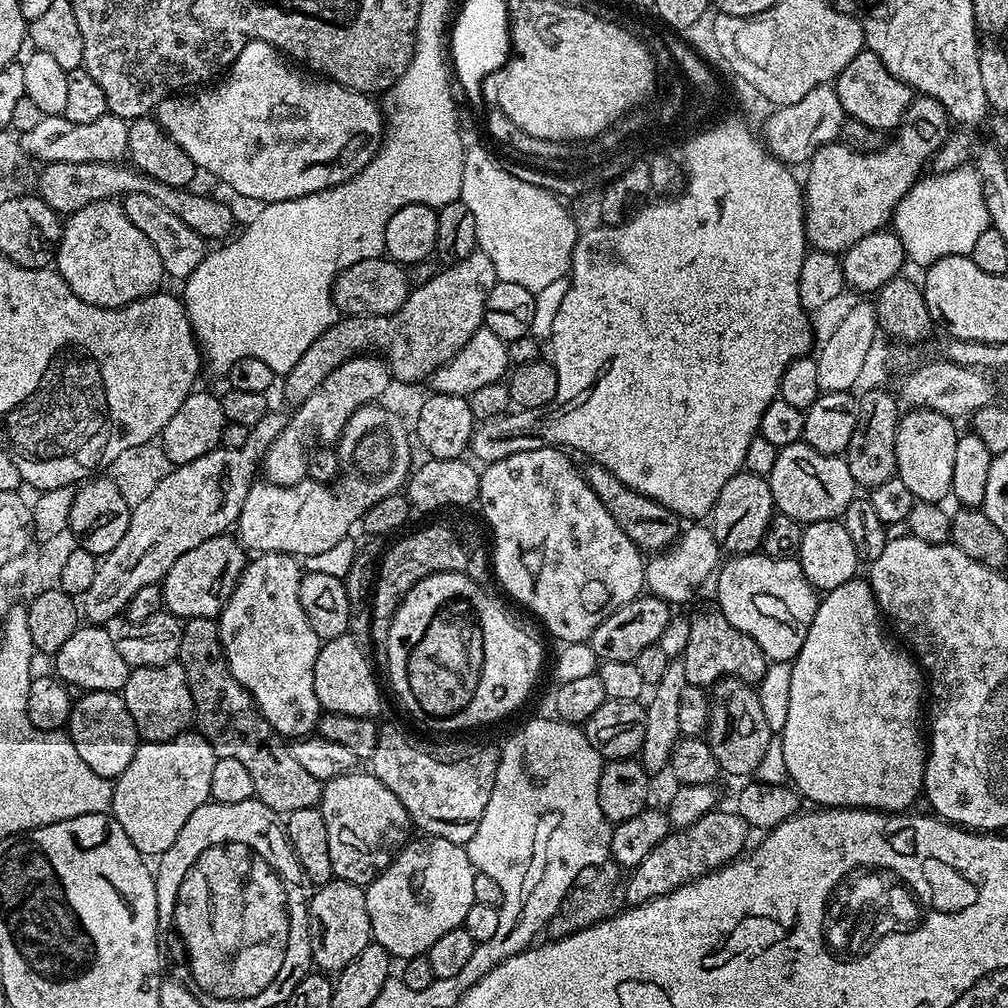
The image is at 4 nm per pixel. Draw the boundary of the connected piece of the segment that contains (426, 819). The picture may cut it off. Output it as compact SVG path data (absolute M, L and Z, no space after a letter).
M380 728L378 734L378 746L374 746L374 754L370 761L370 771L373 776L378 778L378 782L382 782L382 786L386 786L386 790L391 790L398 798L398 802L402 802L402 806L406 806L406 814L409 820L417 829L421 828L421 833L429 836L437 836L438 838L446 838L446 842L454 842L455 844L468 845L470 838L474 838L474 830L478 830L478 822L482 822L482 814L486 814L486 802L490 802L490 794L494 790L494 778L498 774L498 766L500 765L500 748L492 744L436 744L433 748L427 748L424 744L415 744L412 740L407 740L402 733L396 728Z

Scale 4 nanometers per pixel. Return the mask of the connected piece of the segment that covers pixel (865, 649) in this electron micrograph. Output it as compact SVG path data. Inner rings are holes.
M854 578L850 582L842 582L842 586L834 586L834 590L823 593L817 603L814 622L810 622L810 630L806 634L806 642L802 642L802 650L791 661L790 674L790 711L786 718L781 739L782 754L786 762L788 780L794 785L796 792L805 801L813 800L813 805L826 808L871 808L878 812L900 814L916 799L921 799L924 791L924 764L928 761L926 732L920 729L920 719L926 716L926 676L911 651L899 648L884 633L885 621L880 608L876 605L876 596L872 593L867 579Z

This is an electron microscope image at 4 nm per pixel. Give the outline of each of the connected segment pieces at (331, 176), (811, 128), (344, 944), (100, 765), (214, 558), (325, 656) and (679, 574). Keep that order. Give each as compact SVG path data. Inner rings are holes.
M251 40L245 46L242 54L238 54L238 58L232 63L231 68L227 69L226 75L220 82L221 84L217 88L205 87L203 90L200 90L205 90L205 92L200 92L197 96L188 96L192 94L167 96L156 108L154 118L163 126L164 133L170 138L174 138L174 142L178 142L178 146L182 146L182 150L186 150L186 154L190 154L190 158L195 162L197 169L201 173L209 172L210 175L217 176L222 183L229 184L238 195L245 196L248 200L260 200L259 202L264 204L273 204L283 200L302 198L315 192L324 192L328 188L345 184L347 180L355 178L374 159L376 151L380 148L386 135L386 121L381 105L377 101L375 104L372 101L375 99L369 93L355 92L352 88L336 84L327 78L317 78L315 75L305 74L299 67L289 63L282 55L280 49L261 40Z
M831 85L815 87L801 101L781 105L772 112L762 131L762 140L770 153L789 166L805 165L822 145L837 141L846 119Z
M333 879L329 884L321 884L311 893L308 901L308 934L312 937L312 963L317 969L328 974L341 972L366 946L373 943L370 926L370 910L366 910L366 891L361 885L345 880Z
M84 692L75 697L72 713L66 725L68 737L74 742L74 750L82 762L102 778L115 781L117 776L130 766L137 748L142 741L126 710L126 702L120 692Z
M223 534L202 542L201 545L182 554L170 567L169 572L165 574L162 581L164 608L172 615L181 618L190 616L219 617L238 578L244 573L245 563L246 549L235 535Z
M345 634L320 645L318 662L314 662L314 694L324 712L351 716L379 717L380 688L372 673L373 661L358 650L355 635Z
M711 527L687 528L667 550L661 550L644 565L644 582L653 596L668 601L669 605L684 604L717 571L722 560L722 549L716 543Z

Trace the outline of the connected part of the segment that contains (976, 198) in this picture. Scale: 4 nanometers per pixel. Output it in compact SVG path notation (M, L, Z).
M963 167L925 175L904 195L902 202L898 202L890 224L902 242L905 257L911 263L913 260L919 266L927 266L938 262L943 256L969 255L970 233L981 232L986 227L986 213L979 183L972 181L971 184L968 172L969 169Z

